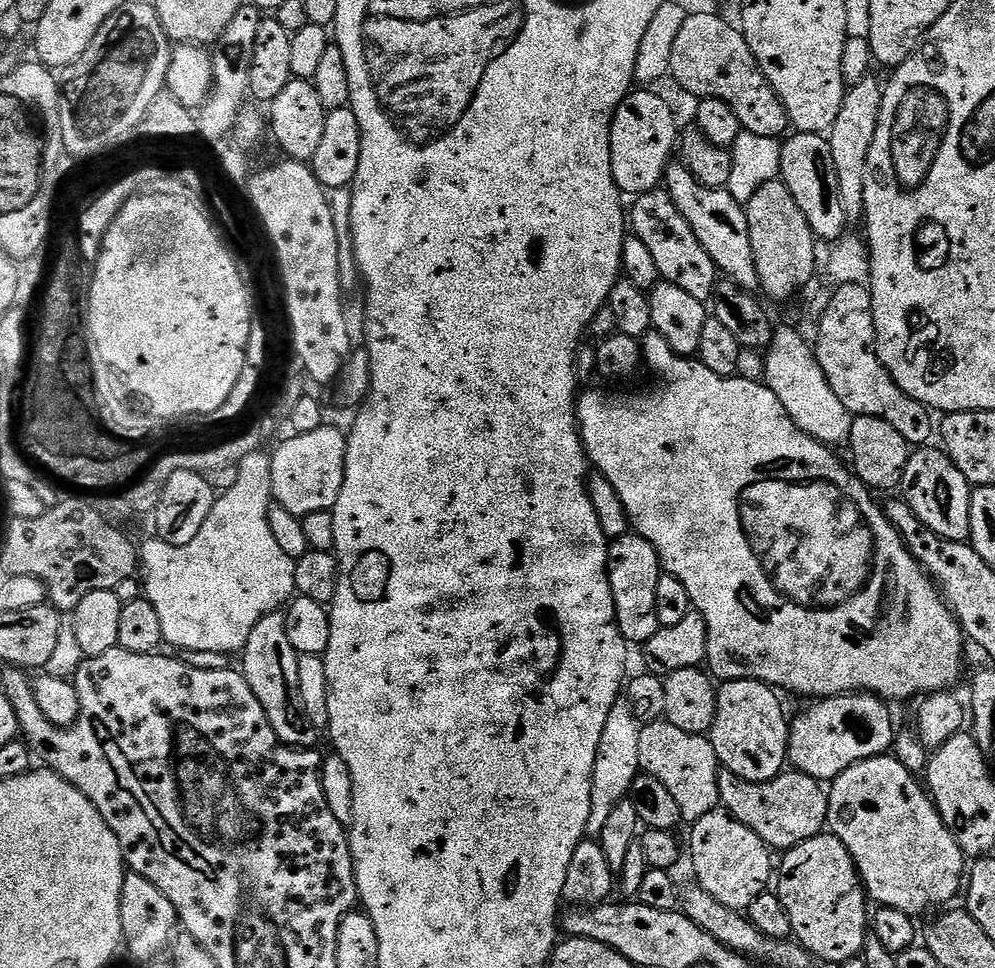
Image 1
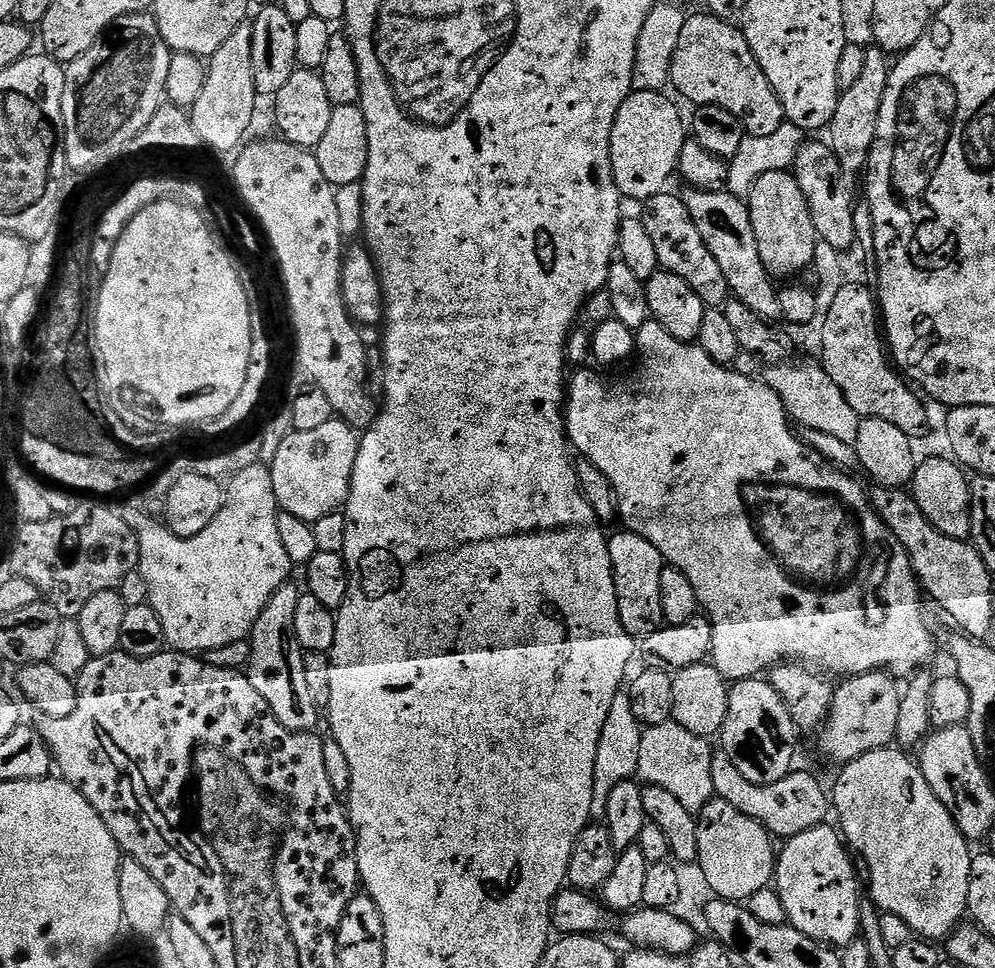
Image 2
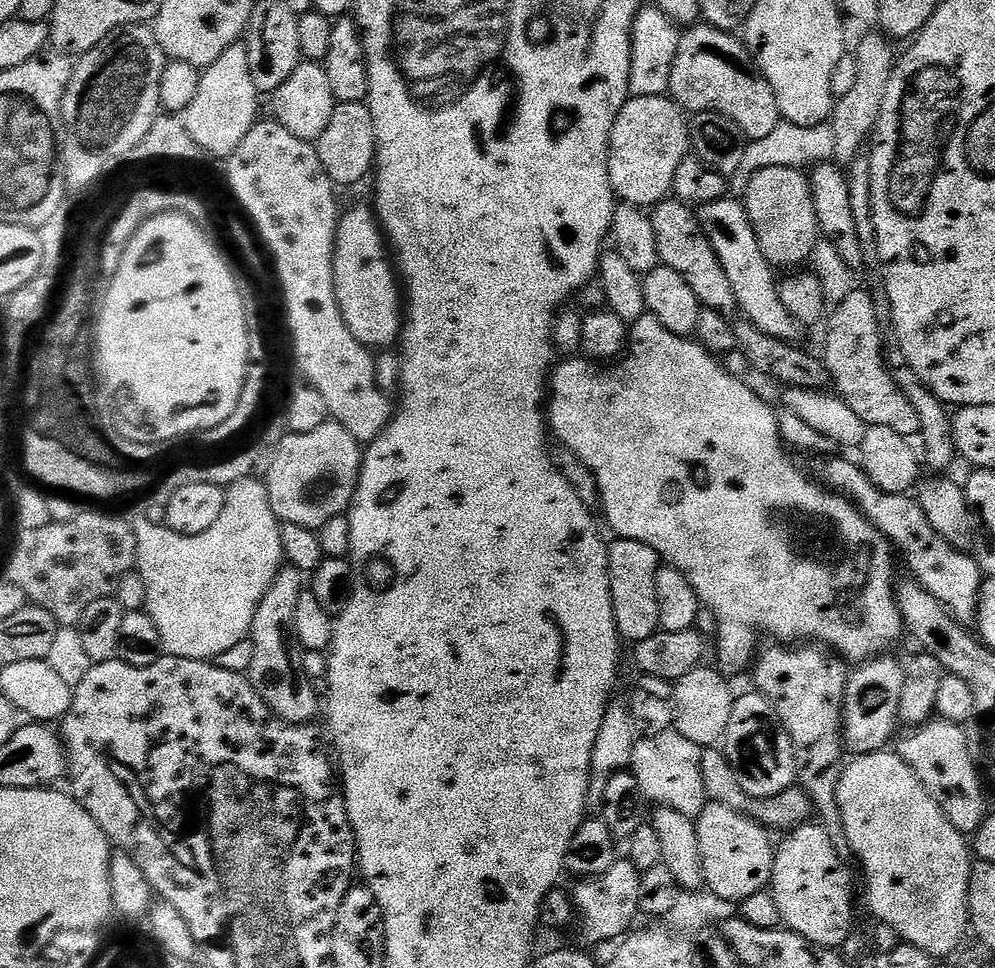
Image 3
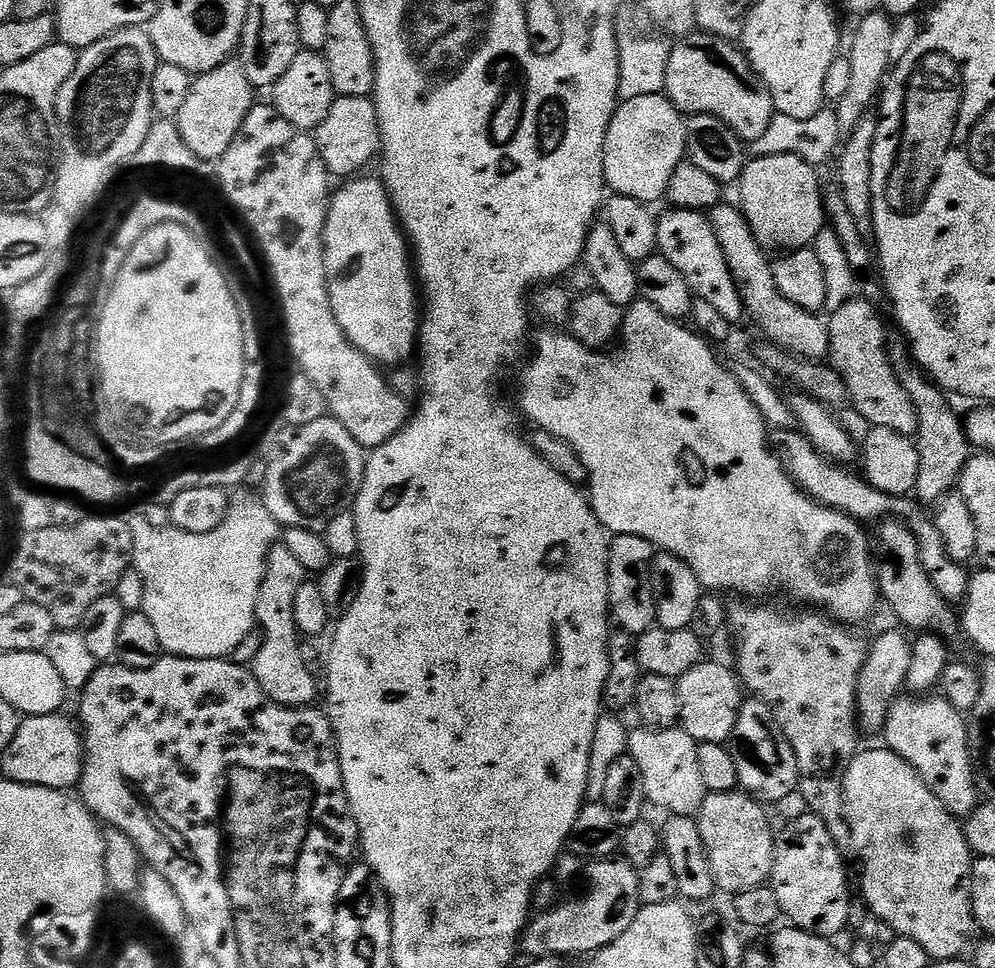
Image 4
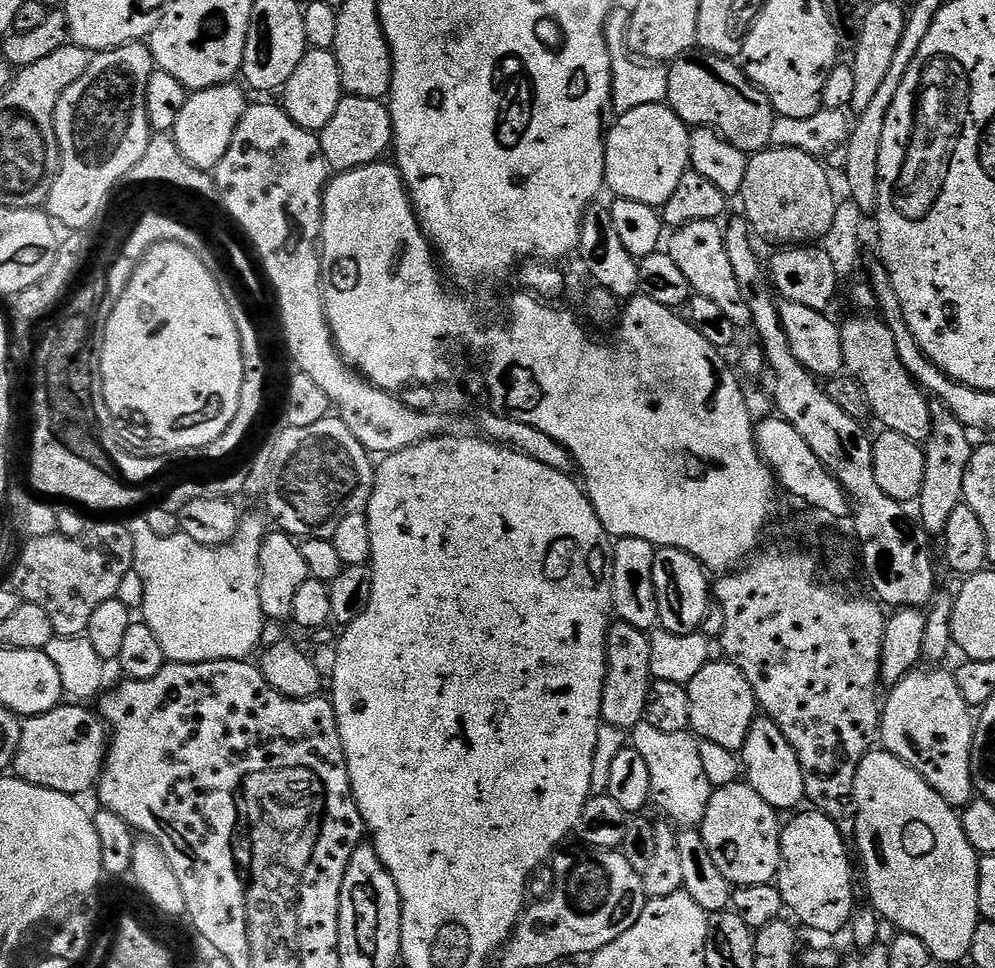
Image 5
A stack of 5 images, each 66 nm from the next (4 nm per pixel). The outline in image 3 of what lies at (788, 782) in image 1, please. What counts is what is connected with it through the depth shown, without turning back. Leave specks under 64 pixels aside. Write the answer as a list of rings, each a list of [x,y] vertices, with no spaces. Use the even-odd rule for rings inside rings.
[[[716,746],[705,747],[702,751],[702,782],[704,783],[704,794],[709,801],[719,802],[743,812],[745,816],[751,816],[752,819],[757,820],[769,830],[798,828],[802,824],[809,823],[814,812],[812,800],[799,786],[787,788],[782,790],[780,794],[774,794],[761,800],[748,796],[746,790],[742,790],[742,786],[738,782],[738,774],[734,774],[734,770],[728,759],[724,757],[723,751]]]

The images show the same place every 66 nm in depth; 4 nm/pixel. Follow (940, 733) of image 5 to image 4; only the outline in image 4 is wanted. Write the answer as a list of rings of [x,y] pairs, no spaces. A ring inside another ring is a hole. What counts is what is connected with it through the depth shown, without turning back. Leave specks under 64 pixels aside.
[[[936,695],[897,700],[890,710],[882,735],[888,739],[887,747],[897,752],[923,778],[944,807],[953,816],[963,818],[969,816],[978,803],[972,753],[968,751],[968,724],[965,713],[954,707],[951,700]]]

